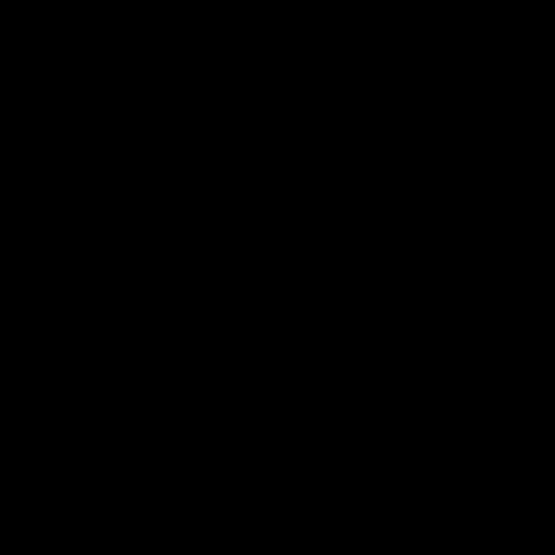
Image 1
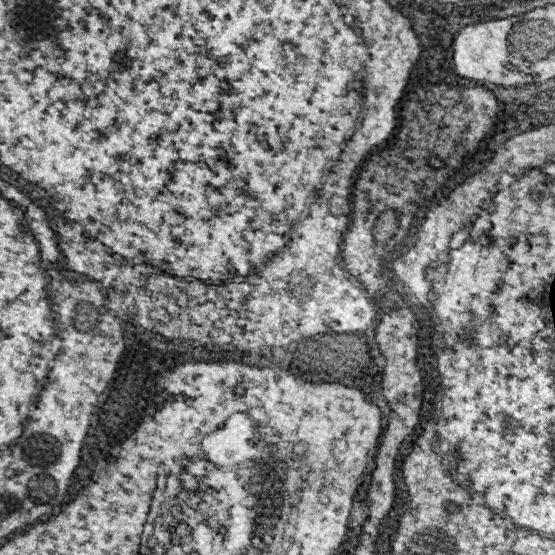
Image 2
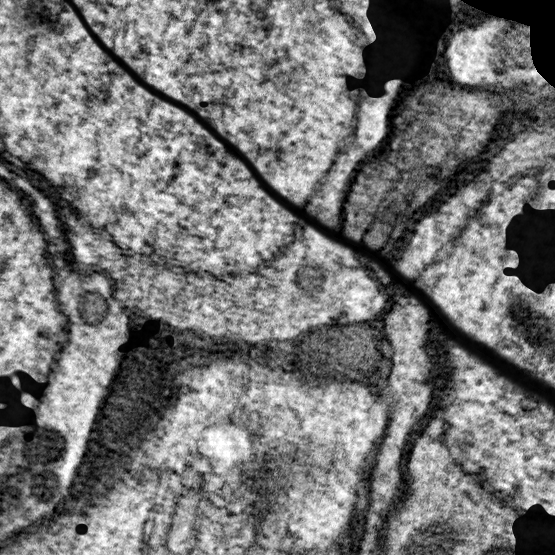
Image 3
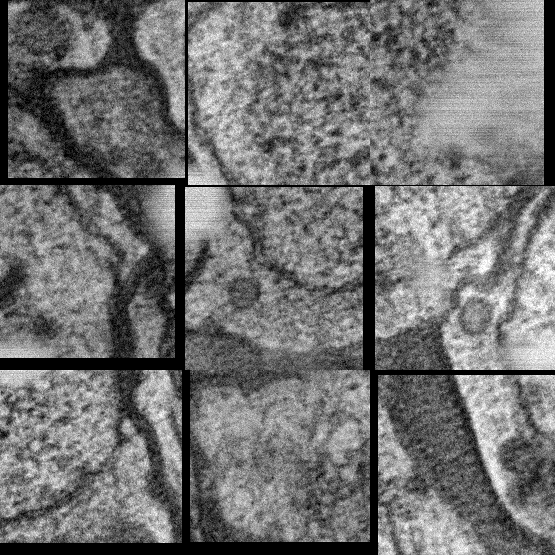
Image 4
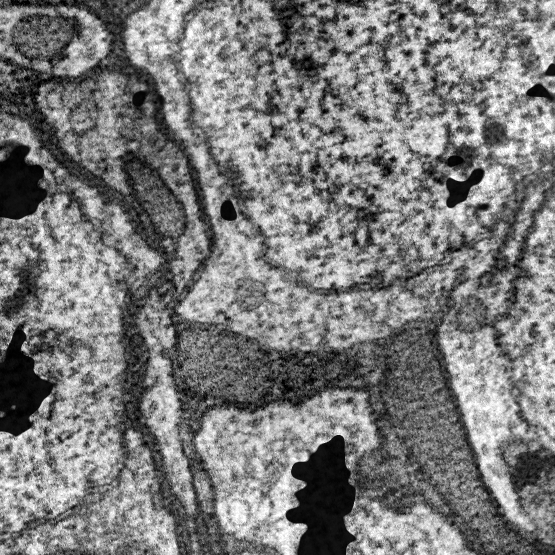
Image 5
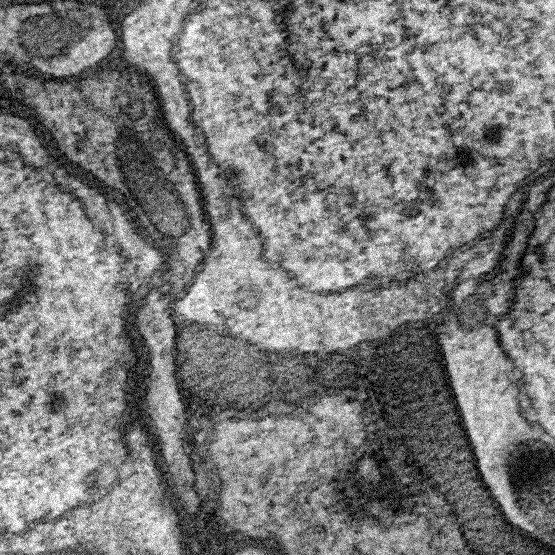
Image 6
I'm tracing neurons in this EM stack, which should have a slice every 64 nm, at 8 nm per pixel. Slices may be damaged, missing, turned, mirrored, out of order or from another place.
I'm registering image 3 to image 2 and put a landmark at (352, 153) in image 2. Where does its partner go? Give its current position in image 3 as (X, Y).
(343, 164)

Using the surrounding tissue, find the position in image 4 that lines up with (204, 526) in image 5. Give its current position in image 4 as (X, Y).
(208, 513)

